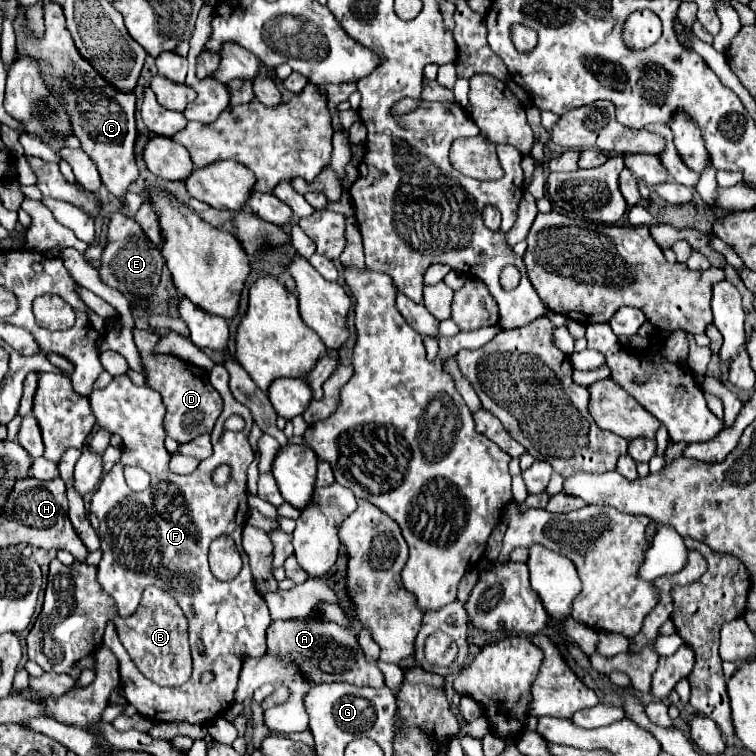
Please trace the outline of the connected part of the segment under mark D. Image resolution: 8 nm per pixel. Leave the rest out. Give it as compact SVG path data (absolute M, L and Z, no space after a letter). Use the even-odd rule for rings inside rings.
M134 328L132 334L134 334L134 344L140 352L146 386L160 392L160 396L162 396L162 404L166 408L166 416L164 416L166 436L184 444L202 434L210 434L212 426L216 424L218 416L222 414L224 402L222 402L222 396L218 394L218 390L210 384L208 372L190 362L184 362L178 356L154 354L154 346L160 340L158 334L154 334L150 330L138 330L138 328Z

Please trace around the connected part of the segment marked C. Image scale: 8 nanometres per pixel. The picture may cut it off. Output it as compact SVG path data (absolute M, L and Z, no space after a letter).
M48 2L44 4L44 36L36 38L28 30L26 10L20 8L18 16L14 18L14 34L16 34L16 50L18 56L30 58L38 62L38 70L42 70L42 78L46 88L62 98L66 114L70 116L72 132L80 140L82 150L94 160L102 184L122 200L128 184L136 180L138 166L134 162L134 142L136 142L136 98L134 92L122 92L114 88L106 78L98 74L98 70L82 58L74 40L66 28L64 12L58 4Z

